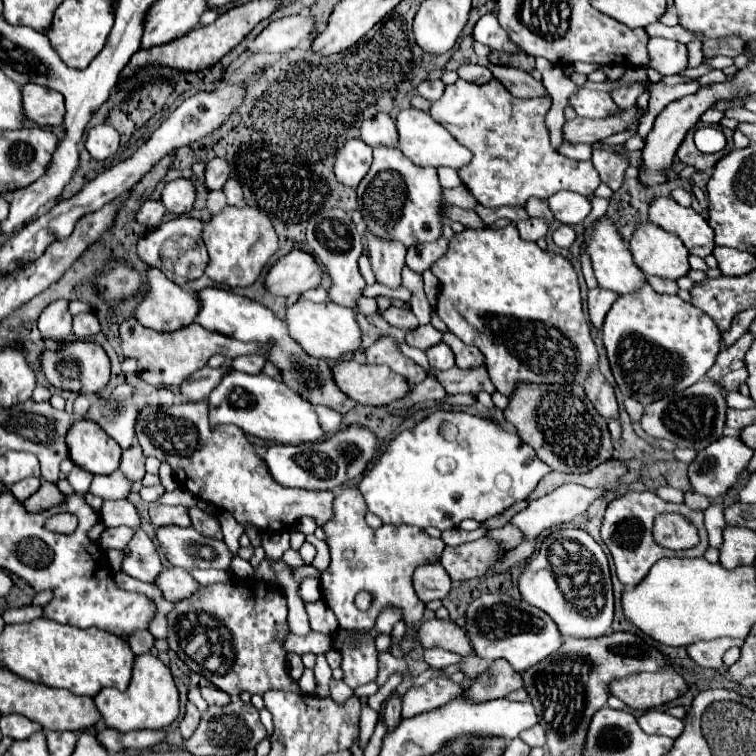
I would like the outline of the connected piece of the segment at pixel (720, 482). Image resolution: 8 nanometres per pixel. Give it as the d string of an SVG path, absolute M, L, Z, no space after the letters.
M720 438L716 442L712 442L710 446L704 448L704 452L698 452L698 456L694 458L694 462L688 468L688 478L690 478L692 490L706 496L708 500L726 496L726 492L730 488L736 488L740 484L740 474L750 464L750 458L752 458L752 450L746 448L746 444L740 442L740 438Z

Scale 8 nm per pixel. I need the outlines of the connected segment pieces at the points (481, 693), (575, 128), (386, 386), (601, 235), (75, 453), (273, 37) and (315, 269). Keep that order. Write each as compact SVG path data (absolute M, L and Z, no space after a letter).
M492 662L488 674L472 684L466 698L474 704L496 698L506 698L510 692L522 688L522 674L518 674L508 662Z
M628 108L618 114L618 118L608 118L608 120L588 120L576 116L574 120L564 122L564 142L578 142L578 144L596 144L616 132L622 132L632 124L632 120L640 114L638 108Z
M358 360L334 364L332 378L348 398L370 406L384 406L410 390L406 380L388 366L370 366Z
M600 218L584 230L584 236L590 236L588 238L588 254L592 258L594 274L596 274L600 288L606 288L606 290L612 290L612 292L624 296L624 294L636 294L646 284L644 272L634 264L632 254L628 250L628 244L620 240L614 222Z
M78 420L66 434L72 462L92 474L112 474L120 462L120 446L90 420Z
M286 16L268 24L250 44L250 52L286 52L320 32L314 16Z
M292 250L290 254L278 258L268 270L264 286L274 296L300 296L302 292L316 288L322 278L322 268L316 264L314 256L302 250Z

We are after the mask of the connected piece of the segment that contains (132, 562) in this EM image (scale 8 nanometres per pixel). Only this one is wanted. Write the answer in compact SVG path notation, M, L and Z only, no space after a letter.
M136 530L130 546L124 552L126 552L126 558L124 558L122 572L142 582L156 582L164 566L160 562L160 554L156 552L154 542L144 530Z

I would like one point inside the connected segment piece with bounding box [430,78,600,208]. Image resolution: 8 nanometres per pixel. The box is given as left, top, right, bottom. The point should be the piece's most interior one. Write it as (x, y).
(513, 160)

